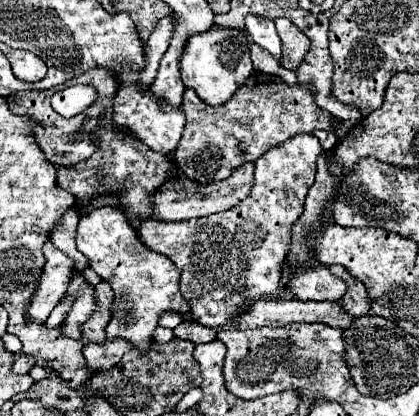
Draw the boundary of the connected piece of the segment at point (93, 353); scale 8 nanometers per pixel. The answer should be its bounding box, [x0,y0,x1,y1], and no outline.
[81,337,133,371]

